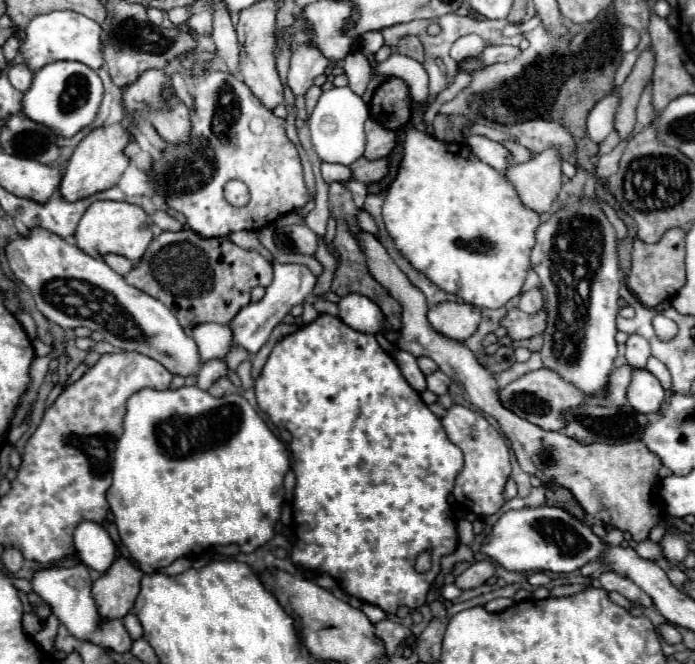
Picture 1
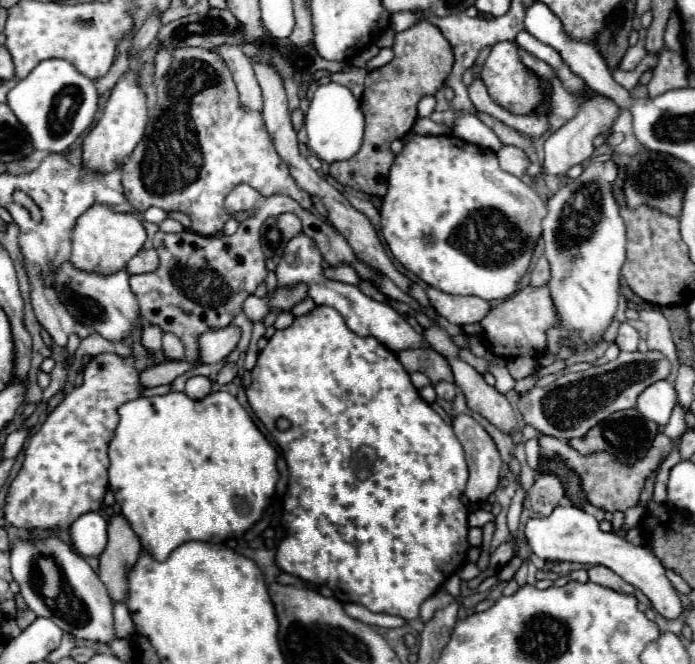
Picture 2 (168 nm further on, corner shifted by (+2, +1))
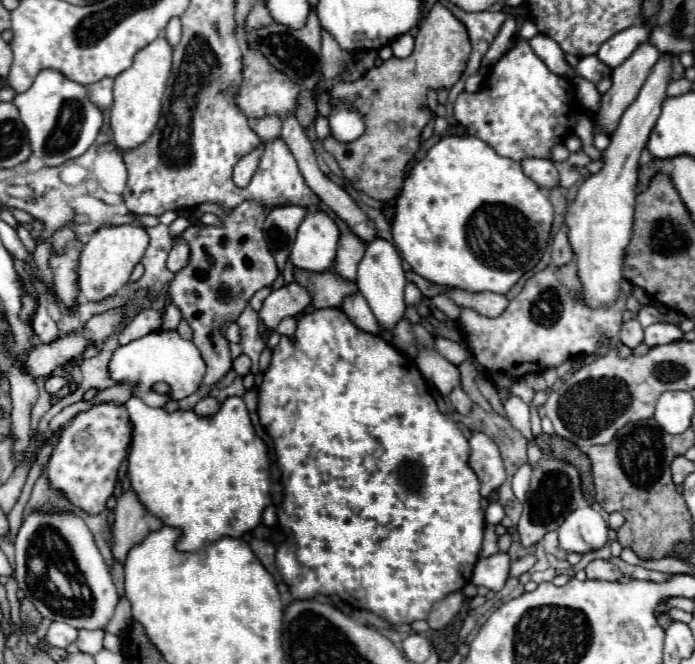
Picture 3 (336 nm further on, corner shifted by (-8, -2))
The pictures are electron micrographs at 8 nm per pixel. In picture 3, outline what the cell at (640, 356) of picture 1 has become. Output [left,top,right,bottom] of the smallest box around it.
[618,319,644,349]

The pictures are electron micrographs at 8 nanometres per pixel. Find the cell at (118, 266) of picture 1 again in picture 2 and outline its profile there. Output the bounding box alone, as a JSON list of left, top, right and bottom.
[126,250,158,274]

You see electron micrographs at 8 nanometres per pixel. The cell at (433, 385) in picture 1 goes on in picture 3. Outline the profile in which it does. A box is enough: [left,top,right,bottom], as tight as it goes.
[450,385,472,415]

